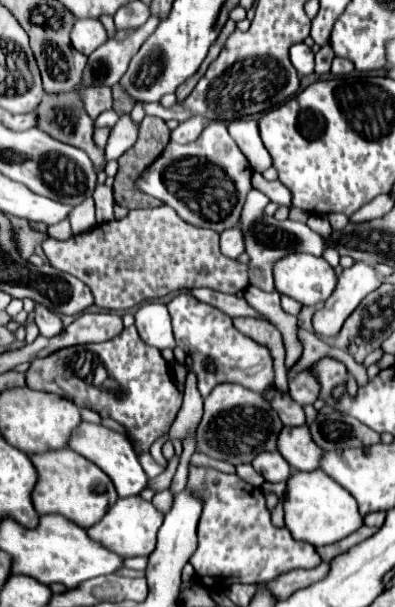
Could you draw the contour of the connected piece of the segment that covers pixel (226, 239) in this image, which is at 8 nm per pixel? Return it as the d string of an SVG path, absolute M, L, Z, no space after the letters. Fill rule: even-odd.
M234 226L220 234L220 250L228 258L238 258L244 252L244 234L240 226Z

